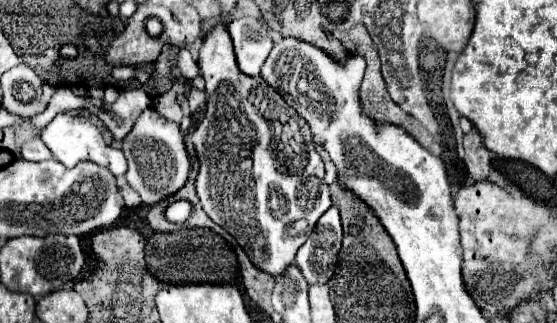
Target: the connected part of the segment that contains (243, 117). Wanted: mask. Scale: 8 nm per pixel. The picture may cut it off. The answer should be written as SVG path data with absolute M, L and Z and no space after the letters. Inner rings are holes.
M216 24L204 36L198 66L206 82L208 108L204 120L192 132L192 144L200 162L196 194L204 212L238 240L256 268L270 276L280 276L294 264L298 248L308 240L318 218L332 206L330 188L324 184L324 164L314 150L310 126L262 78L248 78L240 72L232 50L232 38L224 24ZM298 220L306 222L304 230L298 228Z

